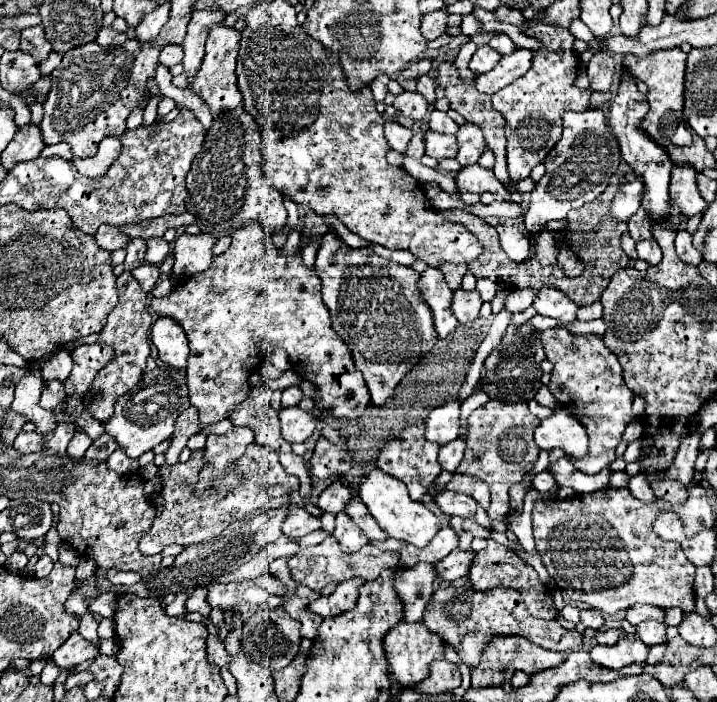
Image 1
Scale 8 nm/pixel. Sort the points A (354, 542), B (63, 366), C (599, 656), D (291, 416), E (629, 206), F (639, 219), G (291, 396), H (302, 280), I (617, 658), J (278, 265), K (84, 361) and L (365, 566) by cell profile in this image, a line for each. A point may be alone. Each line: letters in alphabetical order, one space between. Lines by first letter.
A
B
C I
D
E
F
G
H J
K
L

